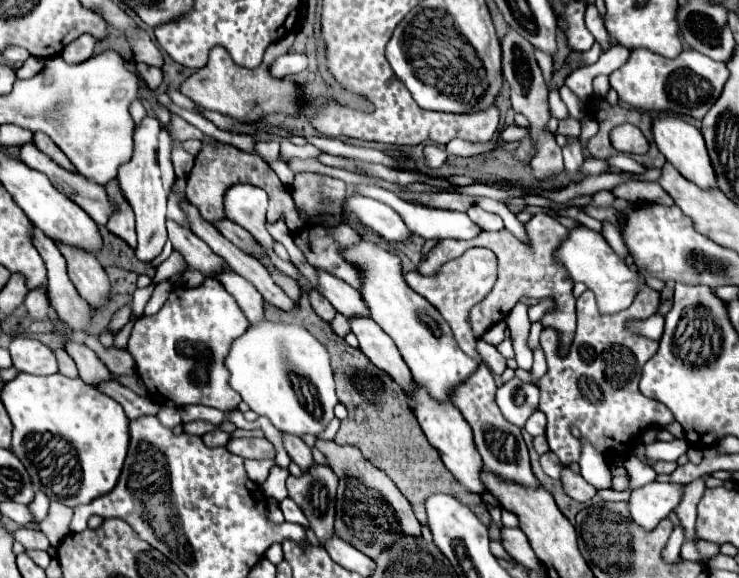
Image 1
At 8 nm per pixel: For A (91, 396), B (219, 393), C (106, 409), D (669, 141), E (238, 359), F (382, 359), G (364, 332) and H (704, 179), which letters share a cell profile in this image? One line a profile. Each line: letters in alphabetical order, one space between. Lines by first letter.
A C
B
D H
E
F G

